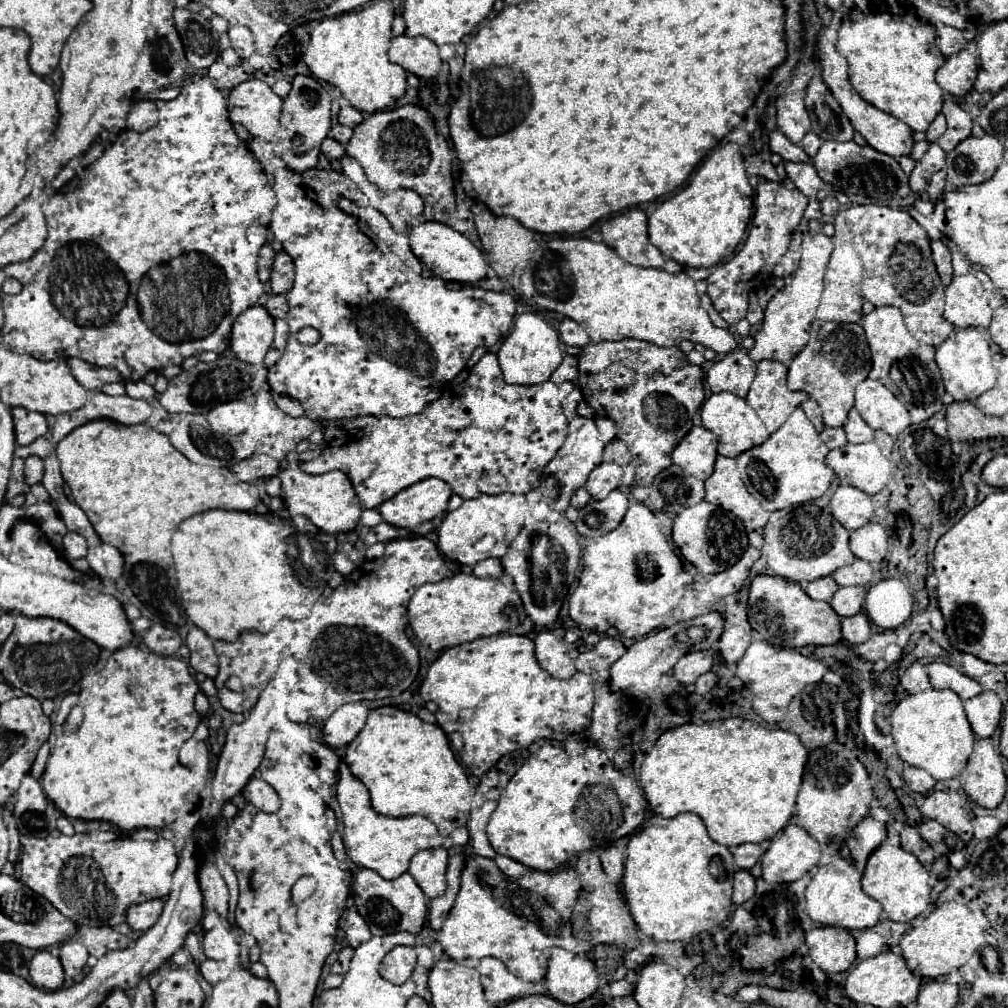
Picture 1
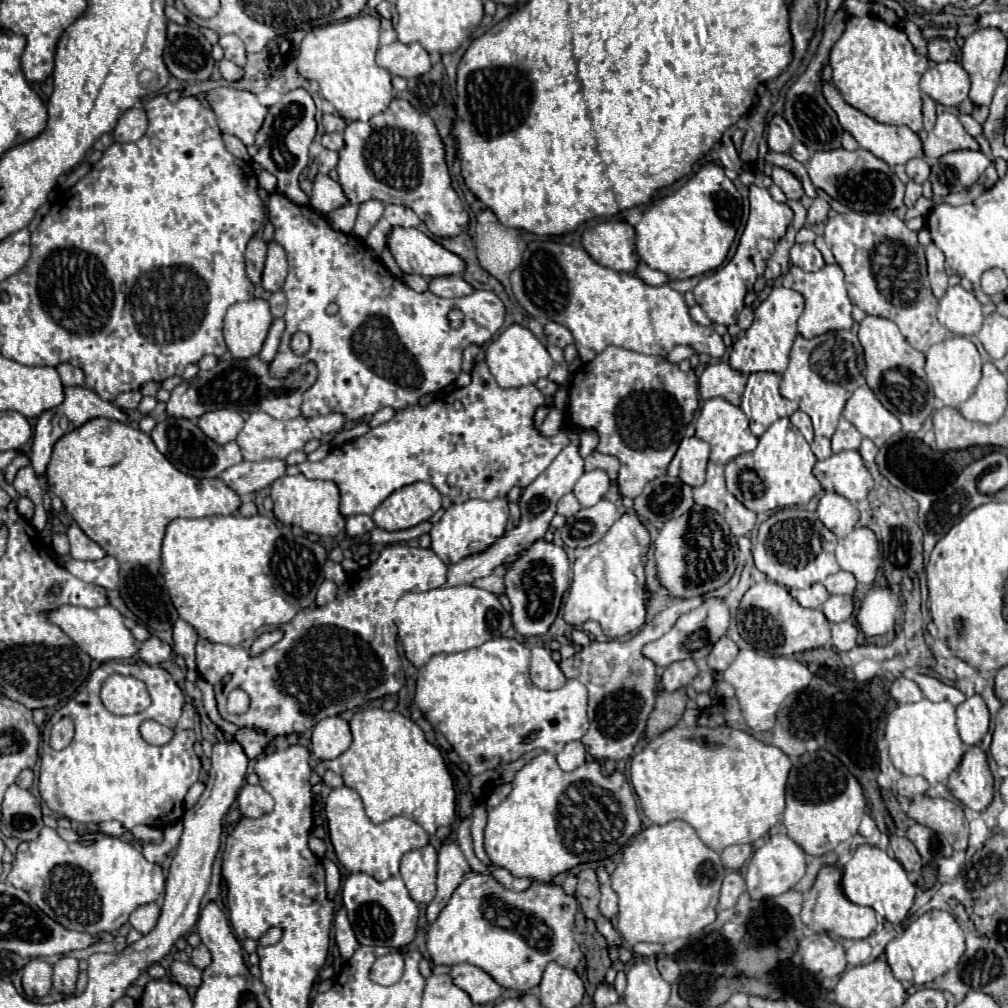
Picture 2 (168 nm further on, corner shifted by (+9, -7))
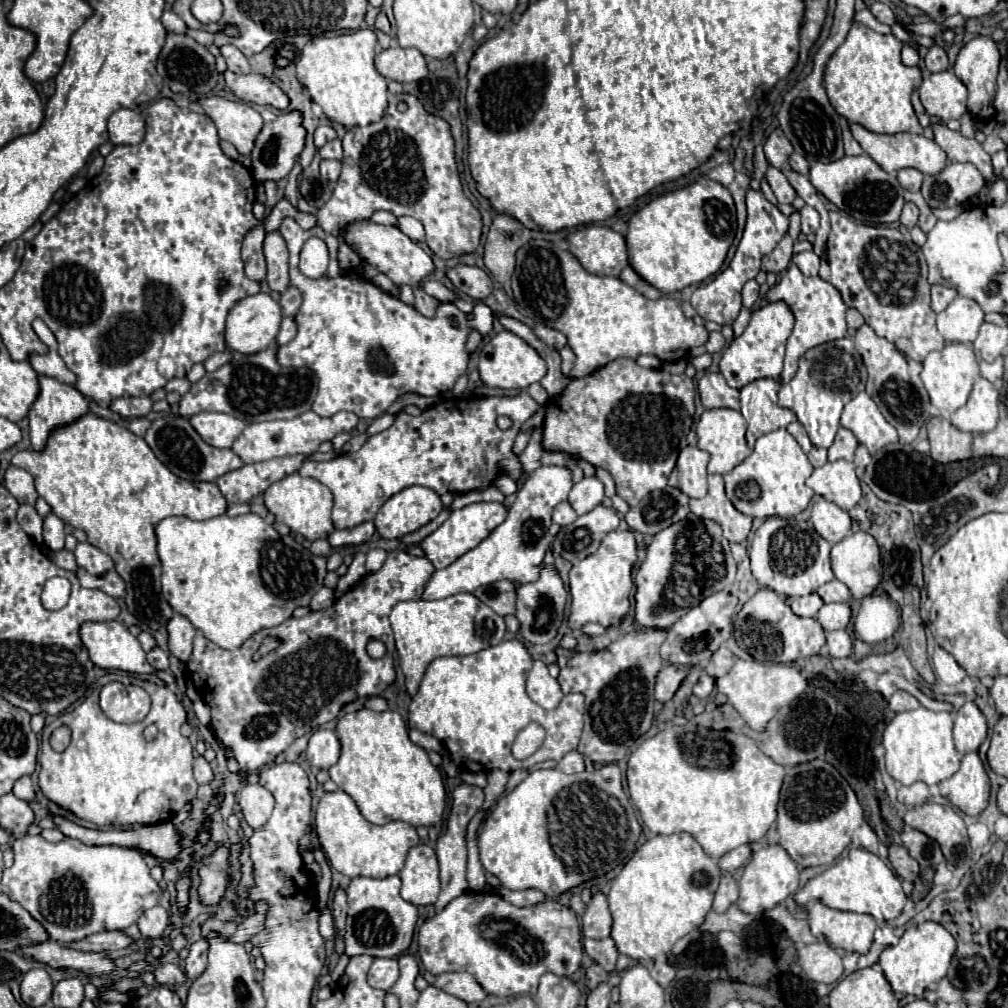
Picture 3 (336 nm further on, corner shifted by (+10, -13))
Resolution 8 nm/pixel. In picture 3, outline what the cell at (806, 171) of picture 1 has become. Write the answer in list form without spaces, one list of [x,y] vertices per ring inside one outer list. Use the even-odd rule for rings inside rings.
[[[770,167],[766,173],[766,179],[778,199],[778,203],[792,203],[796,199],[796,191],[794,187],[788,183],[788,179],[784,177],[784,173],[776,167]]]

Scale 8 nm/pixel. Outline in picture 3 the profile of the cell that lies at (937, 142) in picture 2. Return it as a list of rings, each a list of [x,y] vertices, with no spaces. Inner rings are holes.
[[[934,123],[932,129],[935,142],[945,151],[950,161],[974,163],[986,181],[996,179],[992,173],[990,155],[982,149],[982,145],[976,139],[968,139],[960,131],[948,129],[942,123]]]

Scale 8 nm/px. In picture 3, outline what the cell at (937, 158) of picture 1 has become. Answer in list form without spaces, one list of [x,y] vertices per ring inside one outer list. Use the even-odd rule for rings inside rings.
[[[900,169],[898,171],[898,181],[908,191],[920,191],[924,175],[918,169]]]

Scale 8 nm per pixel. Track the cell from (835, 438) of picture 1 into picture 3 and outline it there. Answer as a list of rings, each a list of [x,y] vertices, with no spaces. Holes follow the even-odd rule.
[[[812,447],[812,451],[808,453],[808,459],[810,459],[810,463],[812,463],[814,467],[822,467],[822,465],[828,461],[826,449],[822,449],[822,447]]]

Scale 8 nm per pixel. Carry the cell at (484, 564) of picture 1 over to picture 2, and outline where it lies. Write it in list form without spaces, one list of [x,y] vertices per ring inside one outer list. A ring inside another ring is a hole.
[[[497,567],[489,577],[483,577],[483,579],[477,579],[473,585],[475,587],[481,587],[485,591],[491,591],[493,595],[503,595],[505,593],[505,583],[503,583],[503,577],[505,577],[505,567]]]

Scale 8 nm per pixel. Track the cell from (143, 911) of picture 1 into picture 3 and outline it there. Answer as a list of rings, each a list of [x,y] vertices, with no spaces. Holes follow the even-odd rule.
[[[160,905],[144,911],[144,915],[140,915],[140,919],[138,919],[138,929],[140,929],[142,937],[146,937],[146,939],[160,937],[164,933],[166,925],[168,925],[168,911]]]

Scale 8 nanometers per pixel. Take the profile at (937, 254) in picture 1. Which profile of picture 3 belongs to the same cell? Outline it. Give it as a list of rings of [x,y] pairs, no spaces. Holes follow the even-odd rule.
[[[932,285],[932,309],[936,313],[940,313],[944,307],[948,307],[948,303],[958,295],[956,289],[946,287],[946,285]]]

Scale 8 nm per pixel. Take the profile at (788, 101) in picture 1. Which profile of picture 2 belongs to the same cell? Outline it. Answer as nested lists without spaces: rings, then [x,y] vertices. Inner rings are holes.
[[[775,115],[767,127],[769,149],[777,151],[777,153],[789,153],[793,147],[793,141],[795,141],[795,137],[793,137],[787,121],[781,115]]]

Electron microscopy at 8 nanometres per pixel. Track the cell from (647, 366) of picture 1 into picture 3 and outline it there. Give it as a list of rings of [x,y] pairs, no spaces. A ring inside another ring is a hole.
[[[614,359],[594,373],[572,379],[554,403],[546,403],[544,449],[564,451],[574,459],[586,459],[594,467],[604,467],[616,481],[616,493],[636,507],[640,499],[656,489],[664,489],[676,465],[682,439],[688,435],[694,419],[696,387],[688,375],[672,375],[662,369],[644,369],[634,359]]]

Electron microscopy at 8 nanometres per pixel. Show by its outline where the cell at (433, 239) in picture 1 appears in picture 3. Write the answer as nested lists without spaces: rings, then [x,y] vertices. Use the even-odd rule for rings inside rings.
[[[356,221],[350,227],[346,227],[342,241],[350,243],[362,259],[378,267],[384,275],[388,275],[396,285],[410,285],[416,287],[420,281],[424,281],[428,275],[434,273],[434,261],[432,257],[408,235],[404,235],[398,227],[386,227],[386,225],[376,225],[370,221]]]

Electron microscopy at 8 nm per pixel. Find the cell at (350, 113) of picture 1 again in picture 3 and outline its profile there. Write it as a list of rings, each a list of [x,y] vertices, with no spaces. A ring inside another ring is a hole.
[[[320,125],[318,129],[316,129],[316,133],[314,133],[314,143],[316,143],[316,147],[320,149],[322,145],[326,145],[328,141],[332,141],[332,139],[336,139],[338,135],[336,135],[336,131],[330,127],[330,125]]]

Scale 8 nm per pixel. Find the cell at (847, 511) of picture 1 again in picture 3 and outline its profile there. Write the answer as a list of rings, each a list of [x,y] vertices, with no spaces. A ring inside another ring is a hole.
[[[818,499],[812,507],[812,517],[810,517],[814,529],[832,545],[842,541],[852,533],[852,519],[850,515],[840,509],[836,503],[828,499]]]

